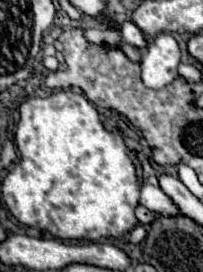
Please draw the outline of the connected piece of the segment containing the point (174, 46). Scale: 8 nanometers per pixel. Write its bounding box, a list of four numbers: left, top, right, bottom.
[142,34,180,88]

